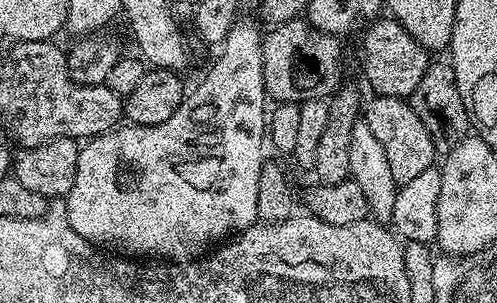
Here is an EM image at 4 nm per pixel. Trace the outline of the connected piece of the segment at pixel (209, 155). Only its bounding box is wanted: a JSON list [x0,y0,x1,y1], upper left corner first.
[65,16,268,264]

